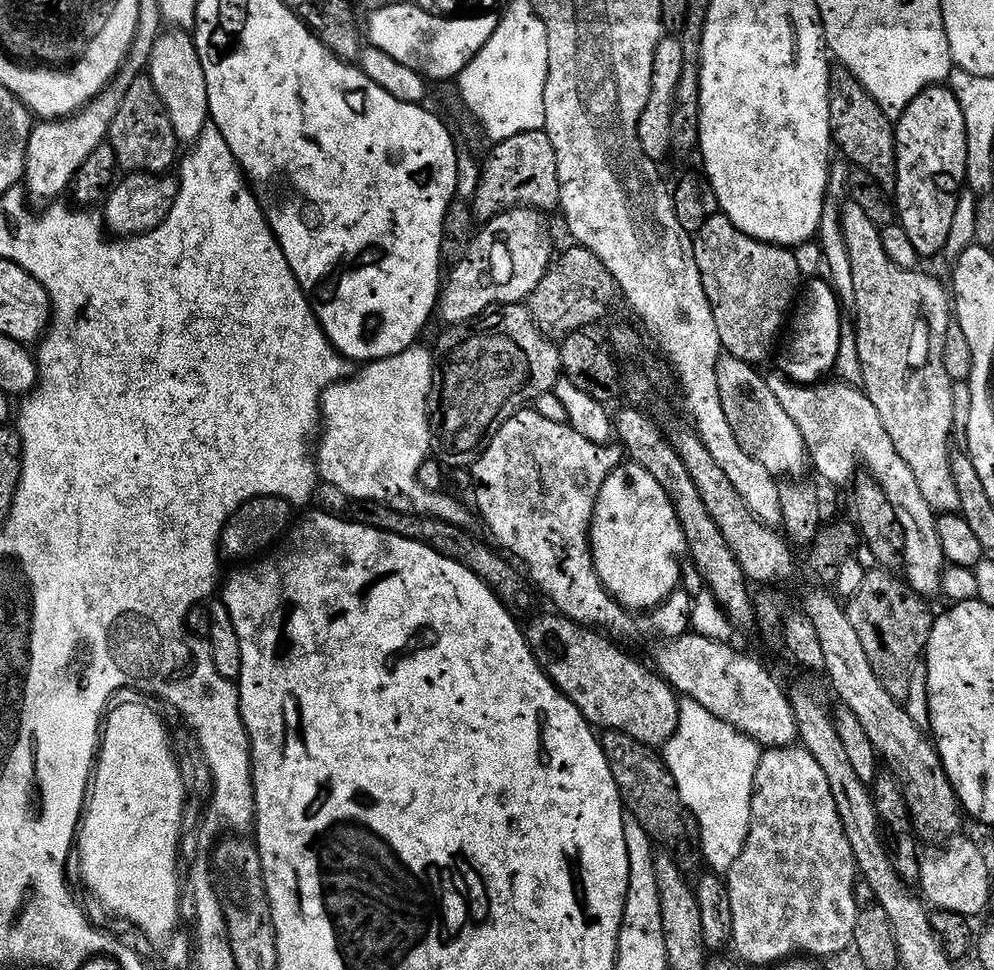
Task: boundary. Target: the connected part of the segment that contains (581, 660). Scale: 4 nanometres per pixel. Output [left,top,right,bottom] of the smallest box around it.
[523,614,678,746]

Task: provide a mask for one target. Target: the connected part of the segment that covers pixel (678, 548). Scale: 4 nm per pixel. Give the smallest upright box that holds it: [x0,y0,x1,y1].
[590,462,686,610]

